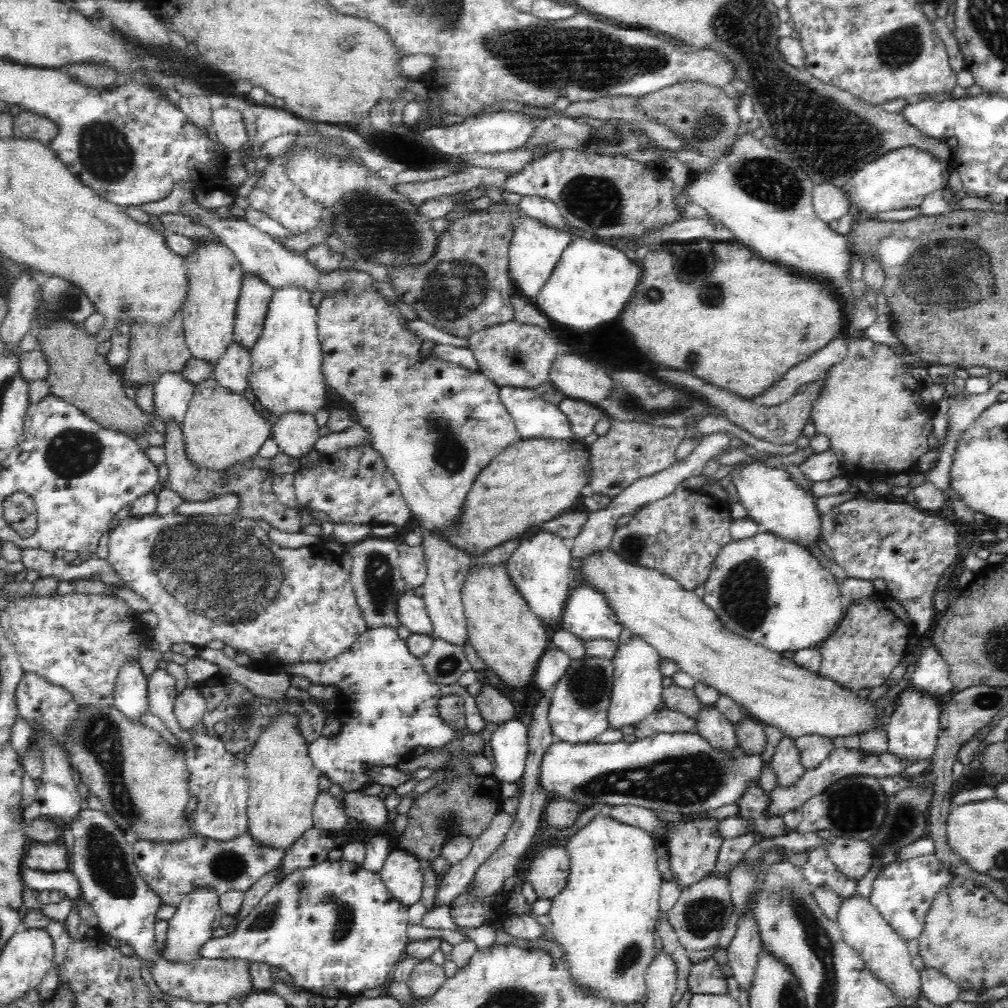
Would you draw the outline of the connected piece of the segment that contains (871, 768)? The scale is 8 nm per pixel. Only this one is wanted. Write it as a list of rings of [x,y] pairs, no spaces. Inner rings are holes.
[[[848,748],[834,749],[833,752],[822,761],[816,768],[805,769],[804,774],[790,786],[776,785],[769,795],[769,803],[766,805],[762,817],[769,820],[772,818],[783,817],[787,812],[800,810],[803,804],[806,804],[810,798],[822,794],[826,788],[830,788],[832,784],[838,783],[842,778],[850,778],[850,776],[870,776],[872,778],[884,778],[887,776],[899,776],[910,764],[907,762],[899,762],[896,757],[892,757],[889,753],[881,756],[866,755],[858,749],[848,750]]]

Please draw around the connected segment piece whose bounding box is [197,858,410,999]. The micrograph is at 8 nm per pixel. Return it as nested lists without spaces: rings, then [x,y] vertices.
[[[327,858],[310,868],[294,869],[284,875],[241,920],[234,934],[210,938],[197,948],[197,954],[204,959],[234,958],[265,963],[270,968],[286,970],[294,984],[323,999],[354,998],[382,986],[405,956],[410,941],[406,936],[407,910],[406,905],[390,894],[379,873],[352,861],[331,862]]]

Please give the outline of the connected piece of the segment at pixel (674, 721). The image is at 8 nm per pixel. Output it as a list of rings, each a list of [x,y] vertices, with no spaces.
[[[661,707],[634,725],[634,735],[637,739],[642,740],[647,736],[660,732],[676,733],[695,731],[695,724],[695,718]]]

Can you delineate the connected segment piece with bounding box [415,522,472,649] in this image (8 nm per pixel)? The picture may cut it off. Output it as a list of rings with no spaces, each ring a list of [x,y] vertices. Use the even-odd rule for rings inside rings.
[[[420,522],[415,526],[418,526],[422,534],[421,546],[424,549],[424,555],[426,555],[428,572],[421,598],[425,602],[425,609],[432,623],[432,635],[463,649],[468,644],[468,631],[461,601],[461,588],[470,572],[472,558],[459,548],[442,542],[431,532],[431,529],[423,528]]]

